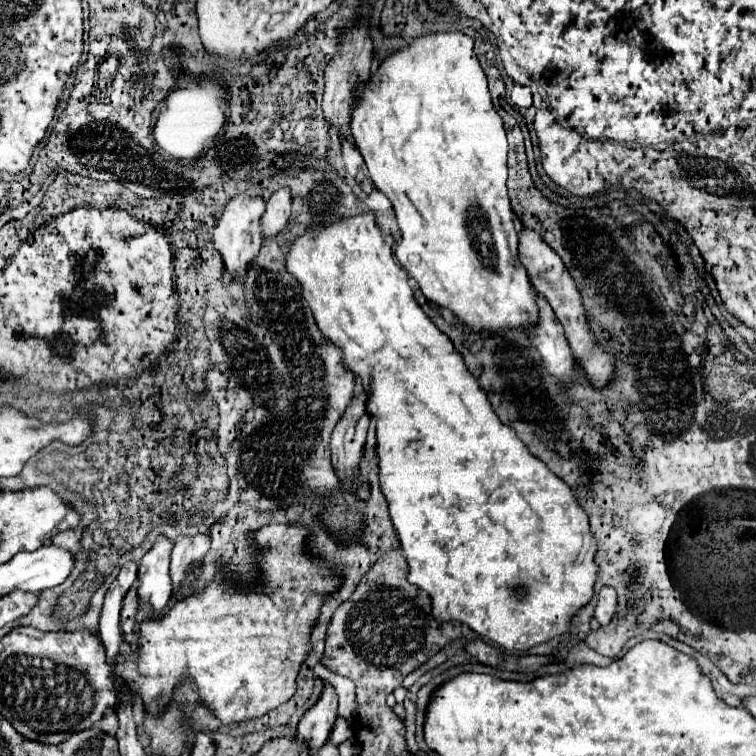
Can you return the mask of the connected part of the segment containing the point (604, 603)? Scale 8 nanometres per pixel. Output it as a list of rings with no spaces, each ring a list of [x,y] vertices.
[[[601,587],[599,591],[599,601],[595,605],[595,619],[601,623],[601,625],[607,625],[613,617],[617,609],[617,593],[613,587]]]

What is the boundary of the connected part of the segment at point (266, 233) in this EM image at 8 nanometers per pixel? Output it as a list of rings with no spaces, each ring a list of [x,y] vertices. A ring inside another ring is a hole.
[[[279,189],[275,191],[269,199],[267,199],[267,205],[265,205],[265,215],[261,217],[261,231],[263,231],[263,237],[273,237],[277,235],[287,219],[289,219],[289,213],[291,213],[291,195],[289,195],[289,189]]]

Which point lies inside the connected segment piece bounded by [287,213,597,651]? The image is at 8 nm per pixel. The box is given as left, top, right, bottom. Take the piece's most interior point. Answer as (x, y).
(498, 541)

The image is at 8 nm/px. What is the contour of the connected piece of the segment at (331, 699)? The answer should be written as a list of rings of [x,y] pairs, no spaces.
[[[327,683],[317,705],[311,707],[301,717],[297,725],[297,737],[307,743],[311,753],[315,753],[327,743],[331,729],[335,725],[335,719],[337,719],[337,695],[333,687]]]

